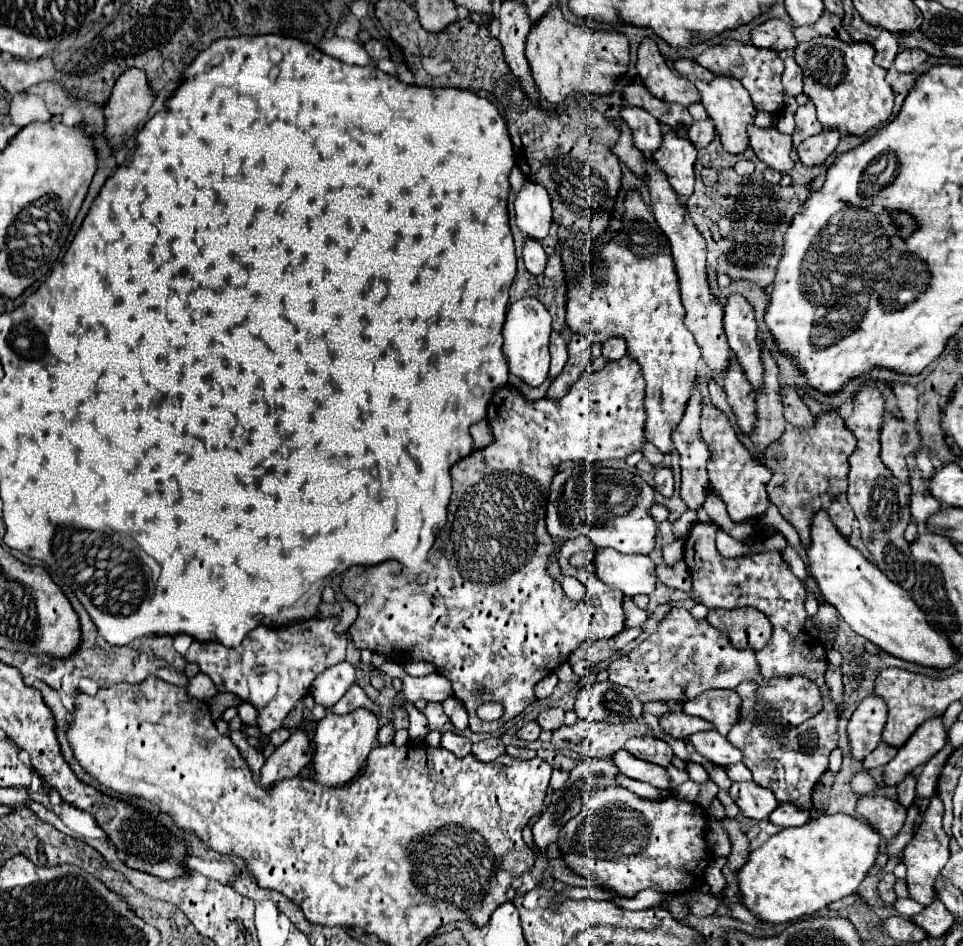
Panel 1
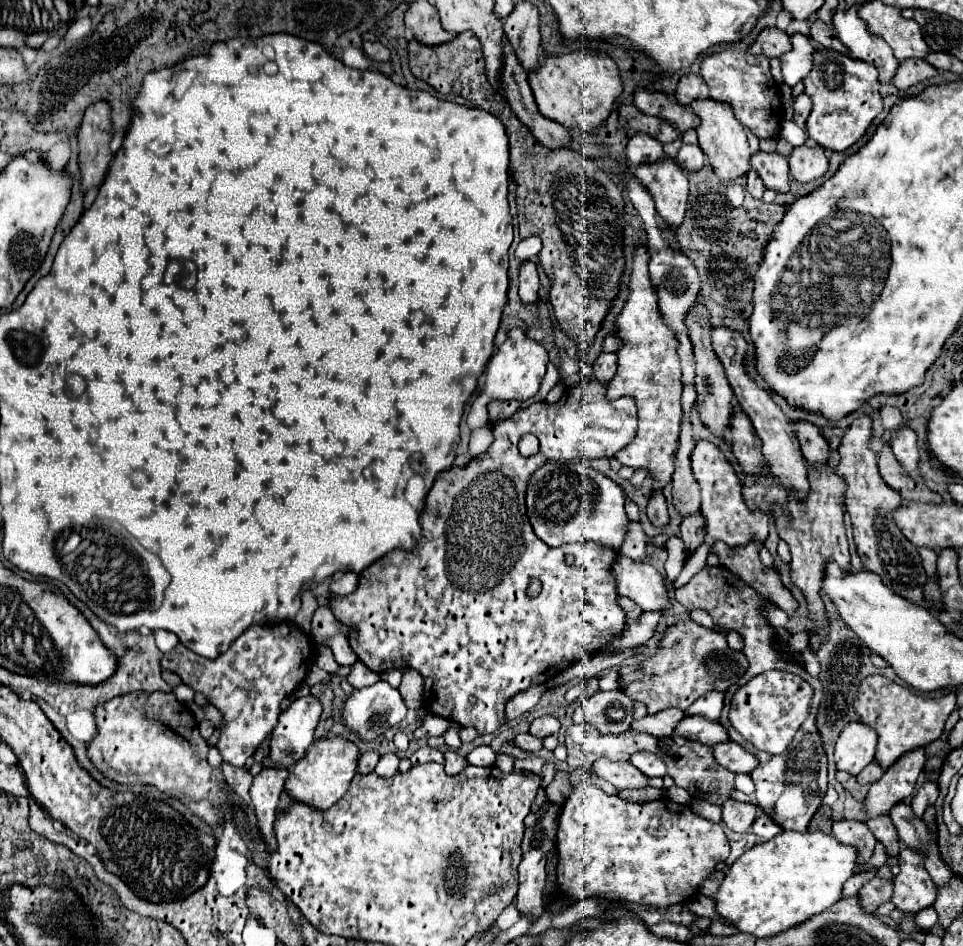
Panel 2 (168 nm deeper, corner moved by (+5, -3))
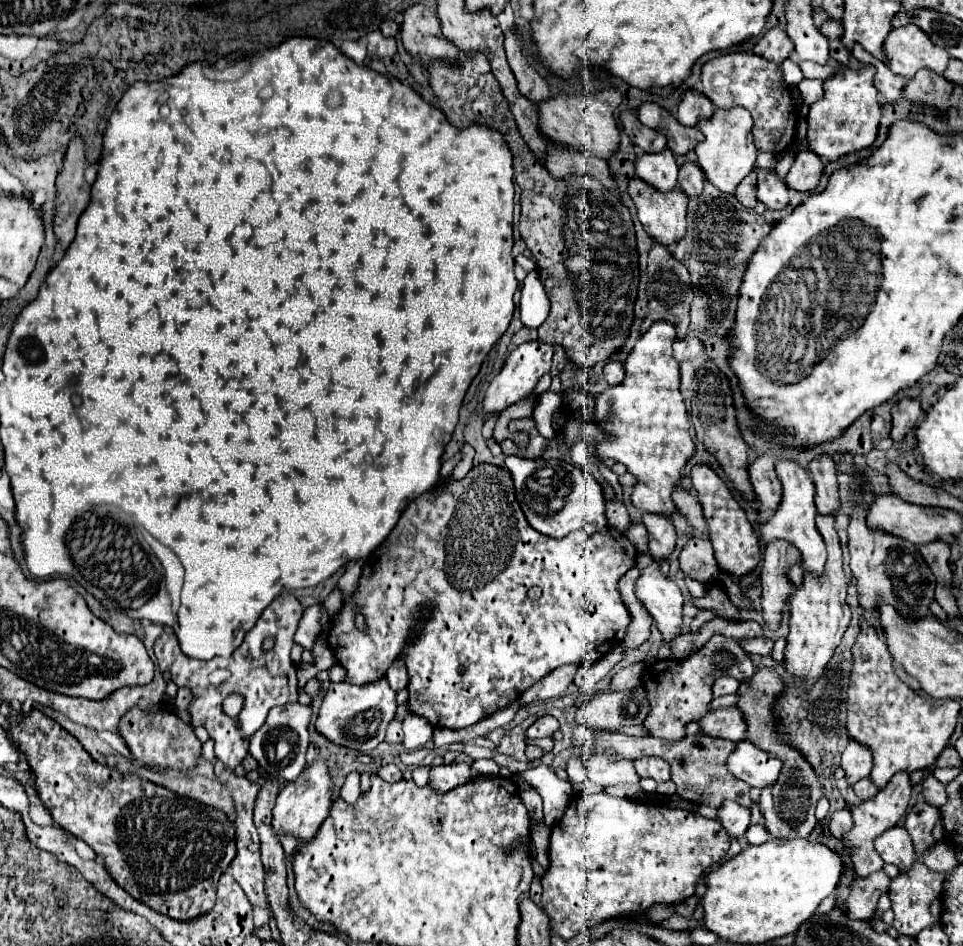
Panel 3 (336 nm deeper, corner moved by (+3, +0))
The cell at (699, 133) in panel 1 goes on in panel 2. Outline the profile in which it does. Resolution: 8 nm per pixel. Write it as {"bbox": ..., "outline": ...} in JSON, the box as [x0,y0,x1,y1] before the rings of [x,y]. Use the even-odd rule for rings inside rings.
{"bbox":[676,144,706,172],"outline":[[[682,144],[676,162],[678,162],[680,168],[684,168],[688,172],[698,172],[698,170],[702,170],[706,160],[704,160],[704,154],[700,152],[698,144],[694,144],[694,146],[692,144]]]}

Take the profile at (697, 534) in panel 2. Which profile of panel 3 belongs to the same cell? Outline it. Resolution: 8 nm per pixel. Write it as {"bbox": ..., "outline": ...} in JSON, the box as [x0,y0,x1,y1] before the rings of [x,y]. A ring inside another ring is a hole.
{"bbox":[680,535,720,585],"outline":[[[690,535],[680,553],[680,569],[688,577],[692,577],[700,583],[706,583],[706,585],[718,581],[720,569],[718,569],[710,541],[702,539],[698,535]]]}

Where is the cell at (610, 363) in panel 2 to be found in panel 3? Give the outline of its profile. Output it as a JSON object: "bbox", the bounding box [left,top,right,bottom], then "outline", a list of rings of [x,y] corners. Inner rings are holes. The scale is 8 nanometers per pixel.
{"bbox":[604,361,624,385],"outline":[[[608,361],[604,365],[604,379],[608,385],[618,385],[624,379],[624,365],[620,361]]]}

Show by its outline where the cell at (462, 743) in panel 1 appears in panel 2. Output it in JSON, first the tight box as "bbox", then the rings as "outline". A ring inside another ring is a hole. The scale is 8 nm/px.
{"bbox":[444,750,468,776],"outline":[[[454,750],[446,752],[444,756],[446,756],[446,762],[444,762],[444,770],[446,770],[446,774],[448,774],[448,776],[456,776],[456,774],[460,774],[460,772],[462,772],[462,770],[468,766],[466,758],[458,756]]]}

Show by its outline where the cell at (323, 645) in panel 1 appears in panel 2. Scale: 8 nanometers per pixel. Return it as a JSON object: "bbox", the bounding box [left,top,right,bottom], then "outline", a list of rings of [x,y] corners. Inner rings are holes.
{"bbox":[160,622,314,766],"outline":[[[280,622],[274,626],[256,624],[232,642],[230,650],[218,656],[218,660],[196,656],[182,644],[166,652],[160,660],[160,668],[178,674],[186,686],[200,690],[208,702],[220,710],[222,724],[218,726],[220,740],[216,748],[224,762],[232,766],[244,766],[248,756],[270,736],[280,714],[280,702],[306,678],[310,664],[314,664],[310,638],[302,634],[294,622]]]}

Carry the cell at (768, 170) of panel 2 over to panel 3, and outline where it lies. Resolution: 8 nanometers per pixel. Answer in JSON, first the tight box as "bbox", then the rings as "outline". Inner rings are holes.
{"bbox":[756,169,790,209],"outline":[[[756,169],[758,191],[756,197],[766,203],[768,209],[784,209],[790,201],[790,189],[774,169]]]}

